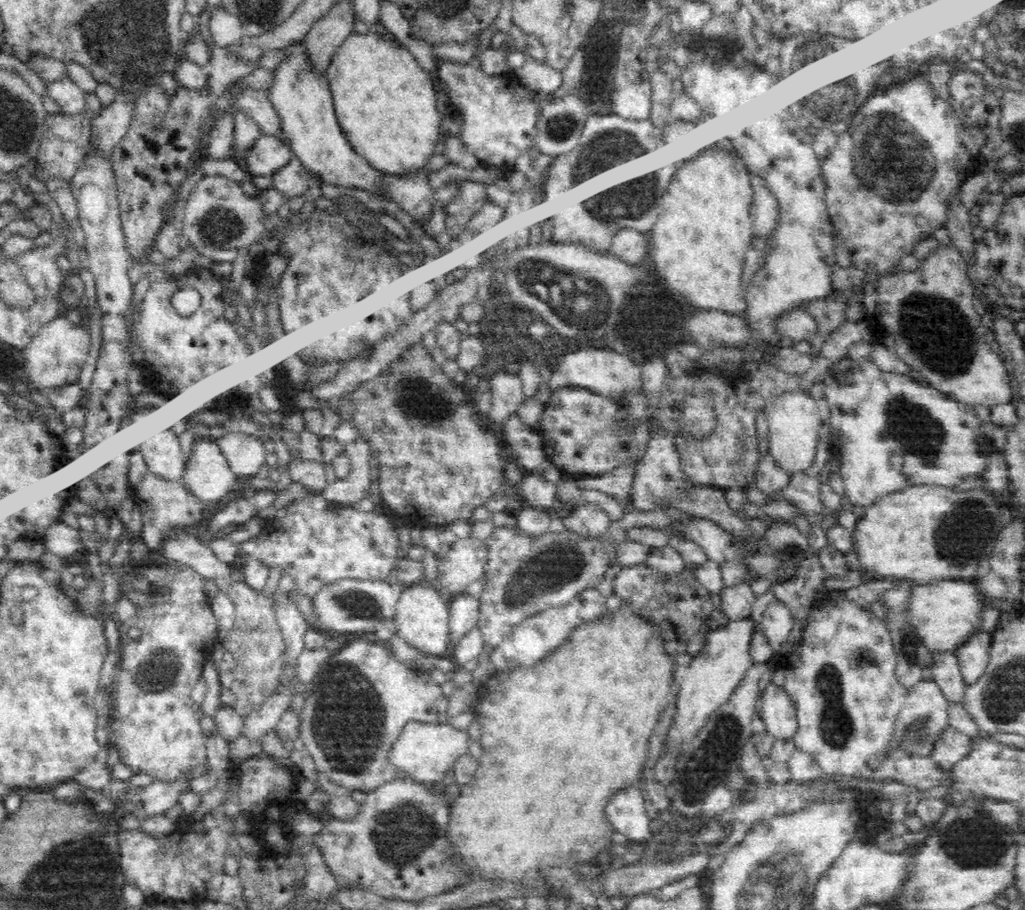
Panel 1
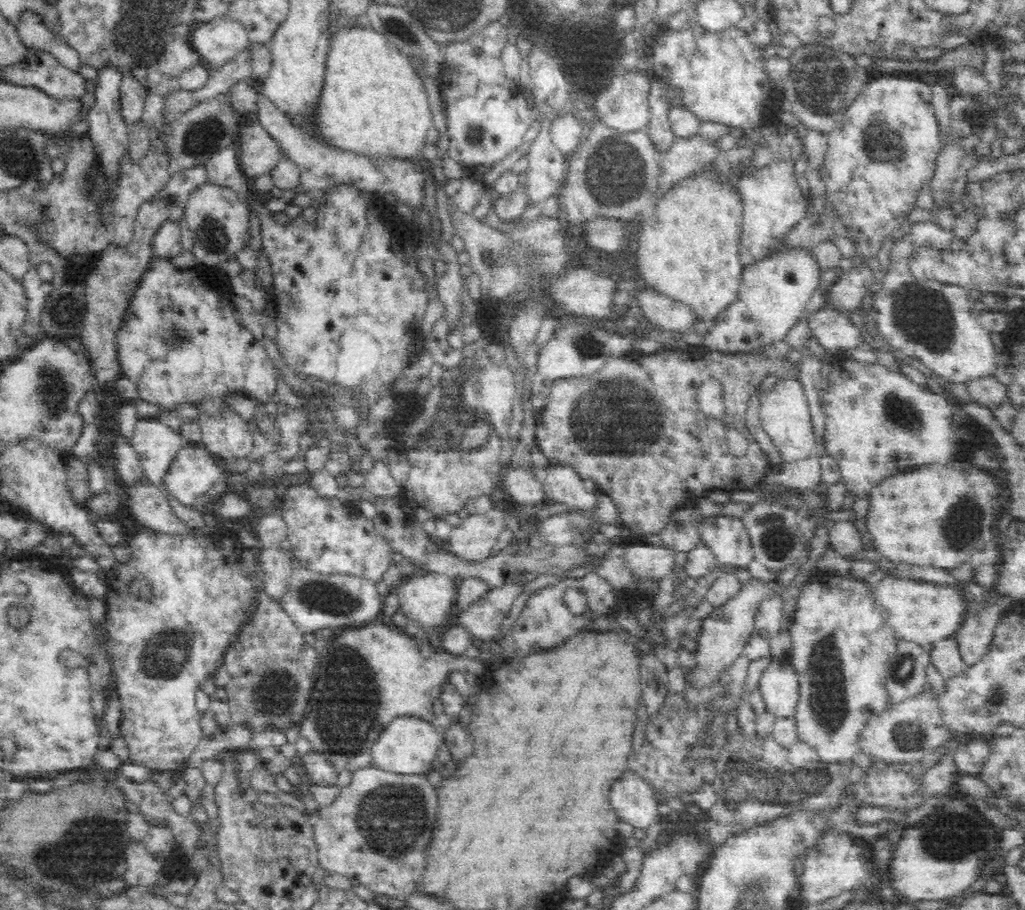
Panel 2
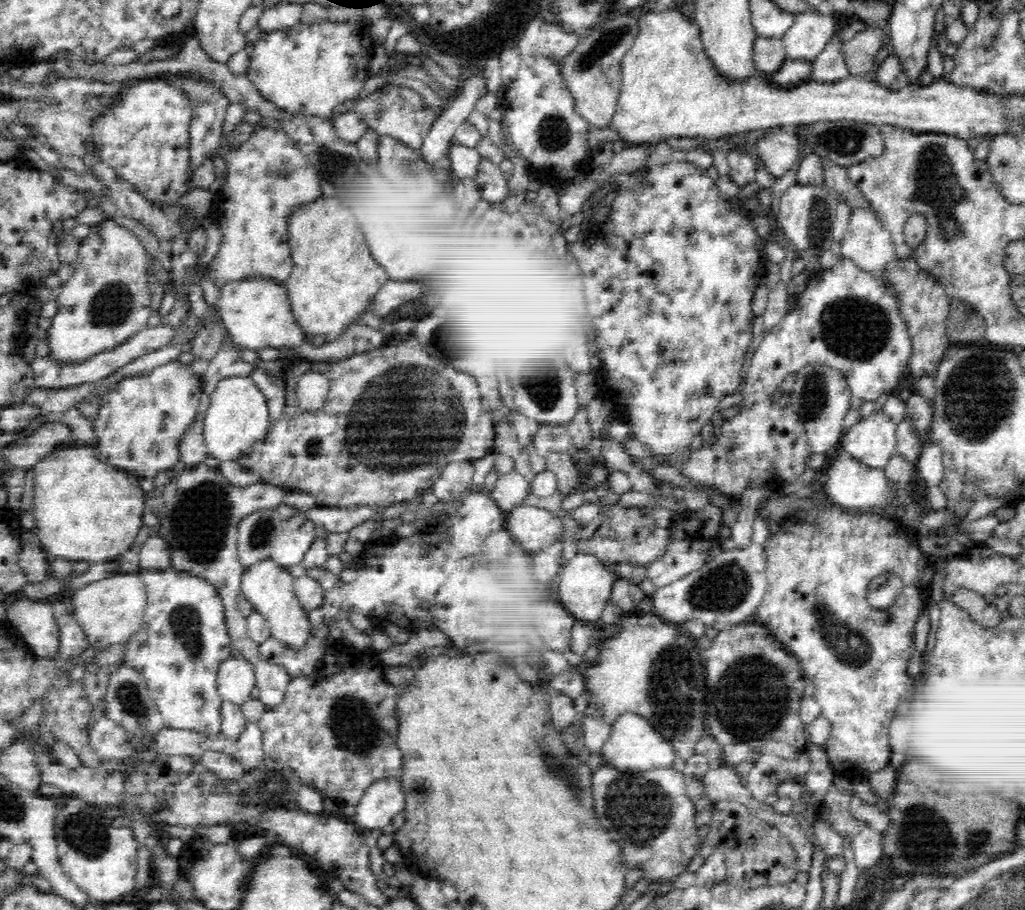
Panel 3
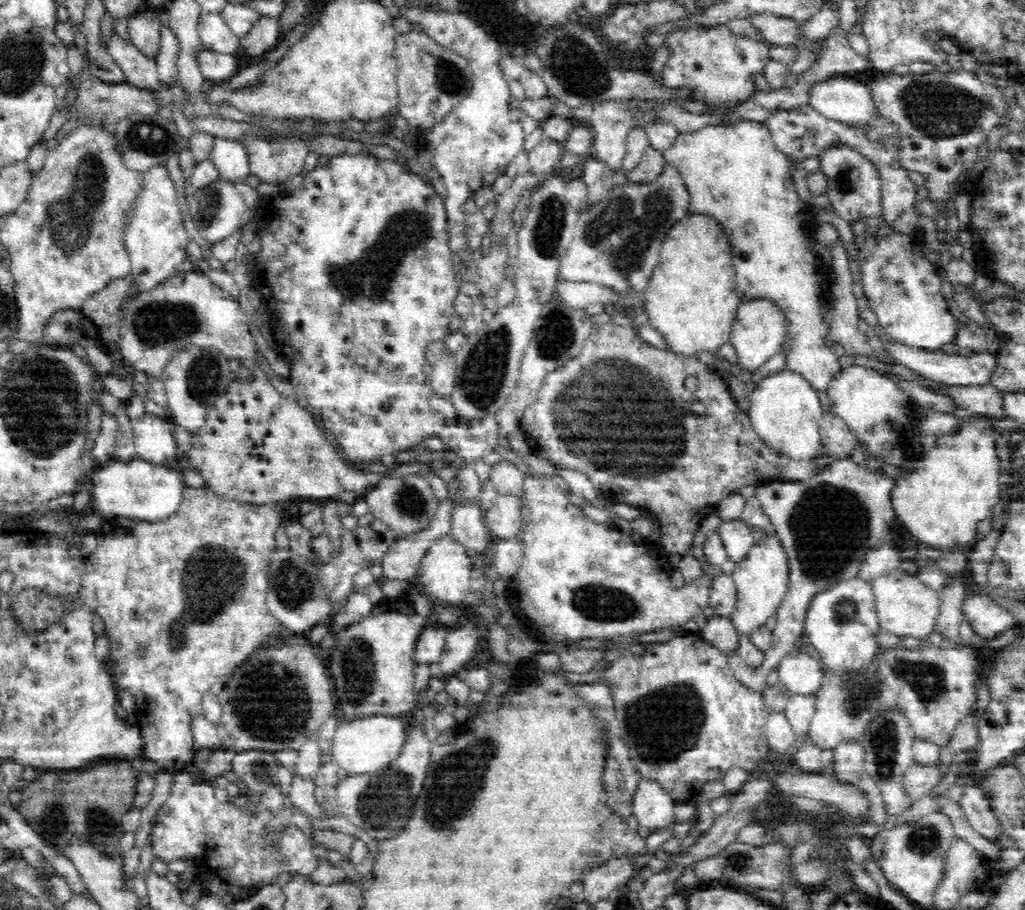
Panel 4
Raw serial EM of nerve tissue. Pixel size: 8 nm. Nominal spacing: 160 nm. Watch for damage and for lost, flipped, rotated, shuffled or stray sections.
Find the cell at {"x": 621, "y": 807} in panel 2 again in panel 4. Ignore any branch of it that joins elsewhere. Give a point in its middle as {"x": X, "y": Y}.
{"x": 653, "y": 805}

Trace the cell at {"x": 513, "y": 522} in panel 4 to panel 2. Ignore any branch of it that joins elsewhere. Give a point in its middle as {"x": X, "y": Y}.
{"x": 475, "y": 538}

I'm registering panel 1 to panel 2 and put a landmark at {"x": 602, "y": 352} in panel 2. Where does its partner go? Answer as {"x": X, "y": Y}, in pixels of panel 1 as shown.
{"x": 605, "y": 358}

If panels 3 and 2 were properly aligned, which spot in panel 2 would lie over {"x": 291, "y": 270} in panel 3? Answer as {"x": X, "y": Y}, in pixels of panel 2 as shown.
{"x": 733, "y": 270}

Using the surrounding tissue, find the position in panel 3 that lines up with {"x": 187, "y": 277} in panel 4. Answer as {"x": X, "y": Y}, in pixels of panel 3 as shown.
{"x": 837, "y": 277}

